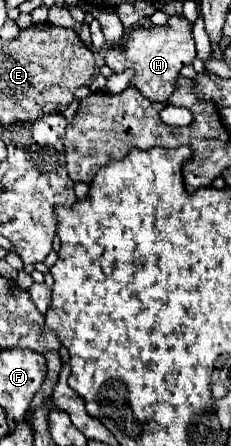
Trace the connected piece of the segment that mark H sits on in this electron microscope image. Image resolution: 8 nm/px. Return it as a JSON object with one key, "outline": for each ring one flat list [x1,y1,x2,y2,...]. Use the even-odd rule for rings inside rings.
{"outline":[[171,17,167,25,163,27,137,27,133,29,127,39,113,47,107,49,105,53,105,63,111,67,113,73,121,73,125,69,133,69,135,75,129,81,129,87,135,87,153,103,165,103,169,95,175,89,175,79,179,77,181,65,191,65,195,59,195,41,191,33,191,23,185,17],[149,39,155,39,149,45]]}

